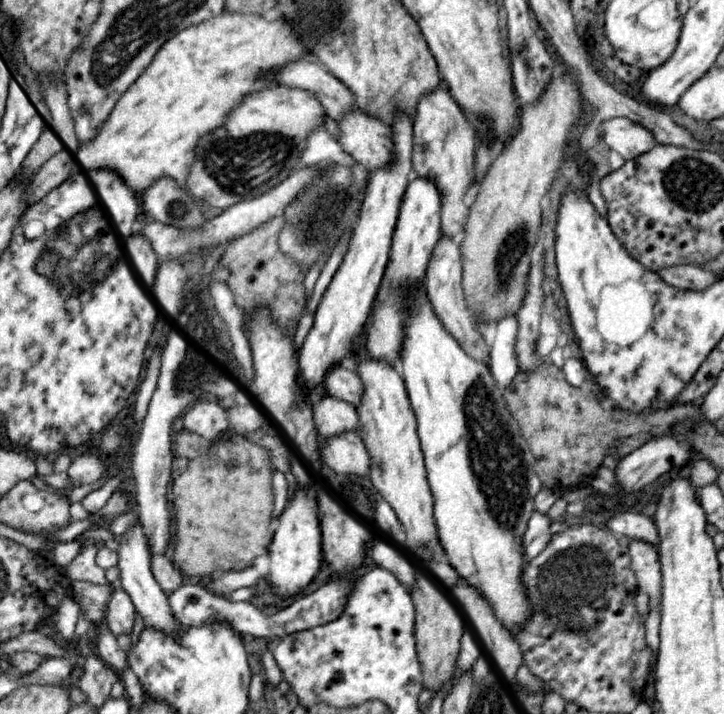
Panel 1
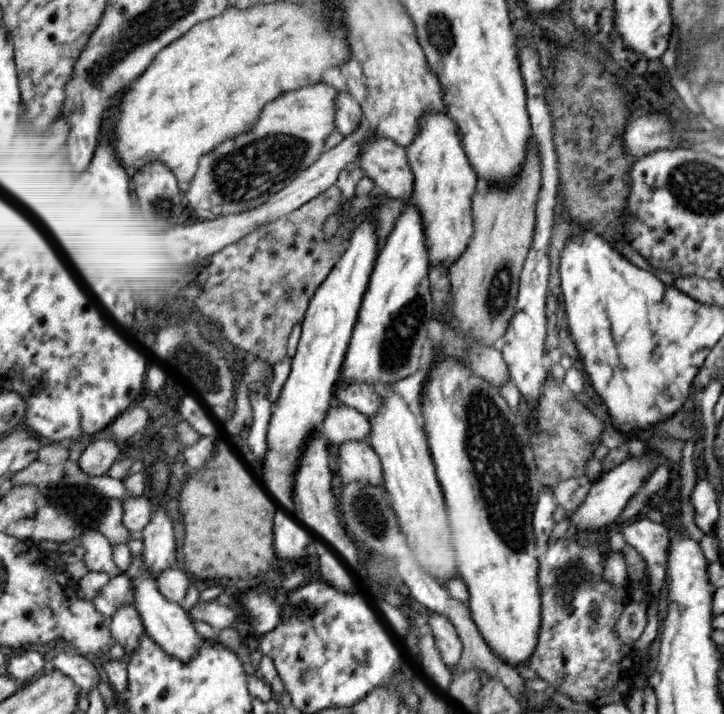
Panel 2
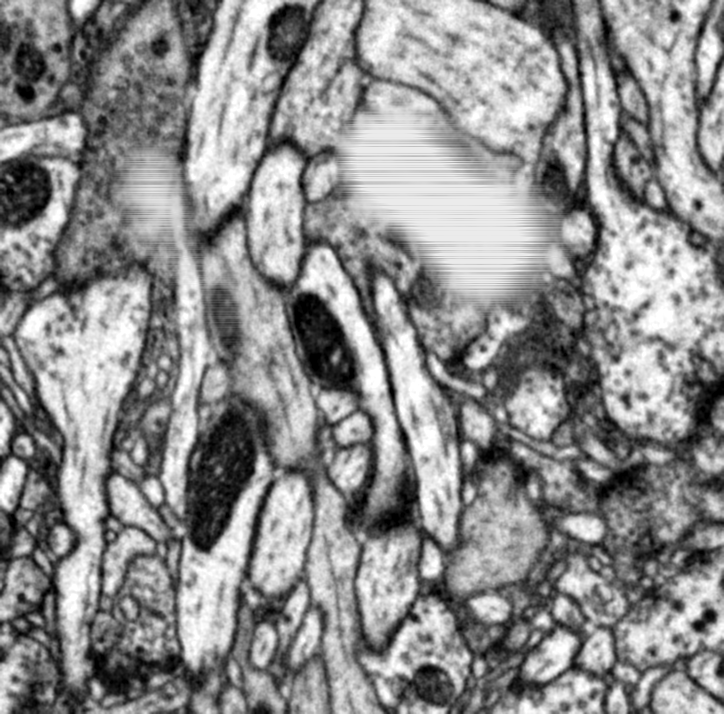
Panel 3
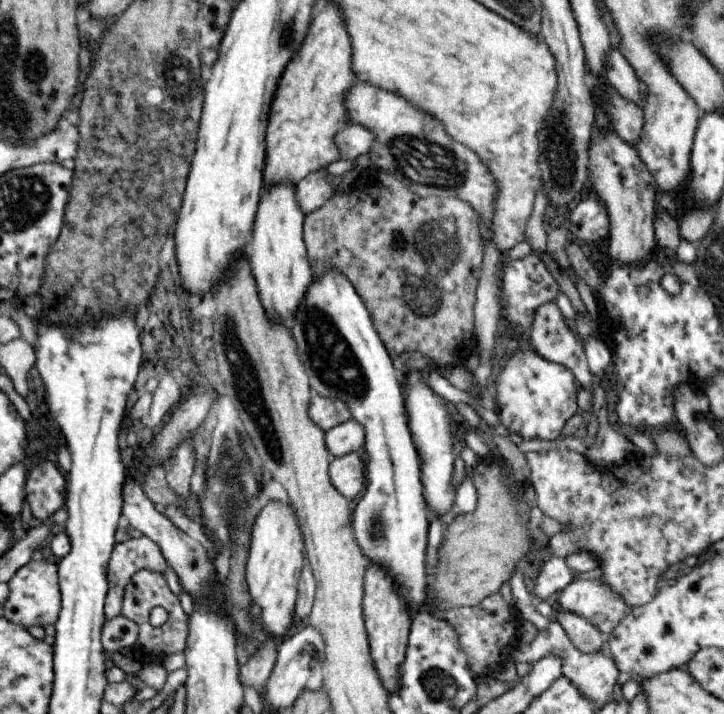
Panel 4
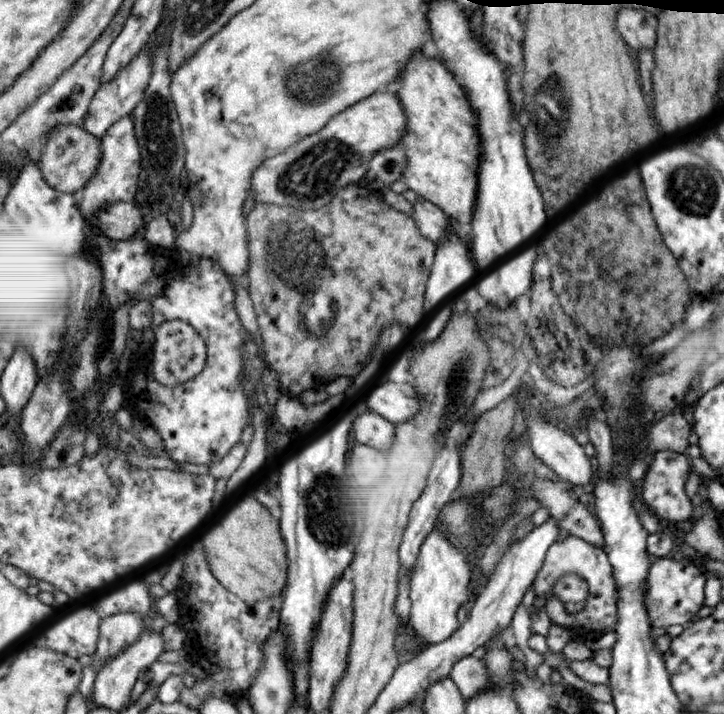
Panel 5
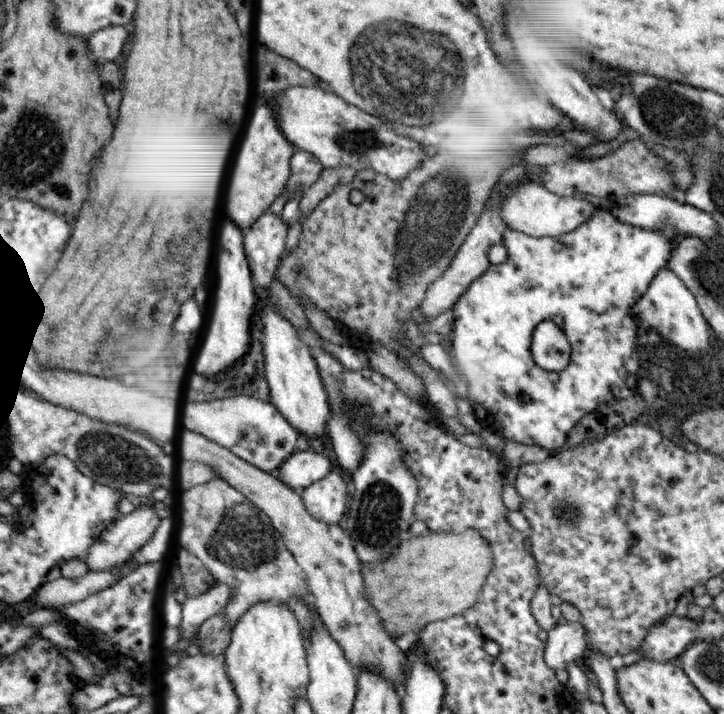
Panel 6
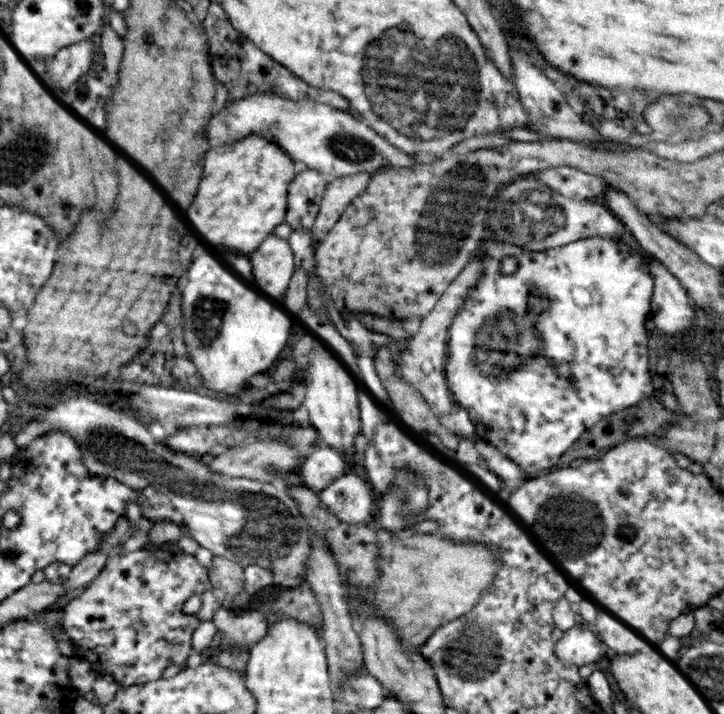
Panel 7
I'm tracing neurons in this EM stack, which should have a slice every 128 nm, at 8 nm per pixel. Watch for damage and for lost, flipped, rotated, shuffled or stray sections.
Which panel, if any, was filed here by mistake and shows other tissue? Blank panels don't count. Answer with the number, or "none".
none

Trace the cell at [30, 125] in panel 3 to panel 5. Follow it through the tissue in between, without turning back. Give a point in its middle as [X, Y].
[720, 156]

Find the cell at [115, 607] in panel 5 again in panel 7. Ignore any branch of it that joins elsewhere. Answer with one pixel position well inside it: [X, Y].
[578, 647]

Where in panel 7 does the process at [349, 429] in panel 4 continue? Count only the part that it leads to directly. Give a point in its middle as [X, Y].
[319, 470]

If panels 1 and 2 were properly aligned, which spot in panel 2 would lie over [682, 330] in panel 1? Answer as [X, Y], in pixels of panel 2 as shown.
[684, 328]

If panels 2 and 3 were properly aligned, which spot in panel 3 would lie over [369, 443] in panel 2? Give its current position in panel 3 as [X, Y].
[347, 437]

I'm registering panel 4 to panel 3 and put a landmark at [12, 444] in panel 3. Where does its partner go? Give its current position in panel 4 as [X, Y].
[12, 444]

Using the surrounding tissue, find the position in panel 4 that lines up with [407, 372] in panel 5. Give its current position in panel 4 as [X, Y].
[304, 388]

